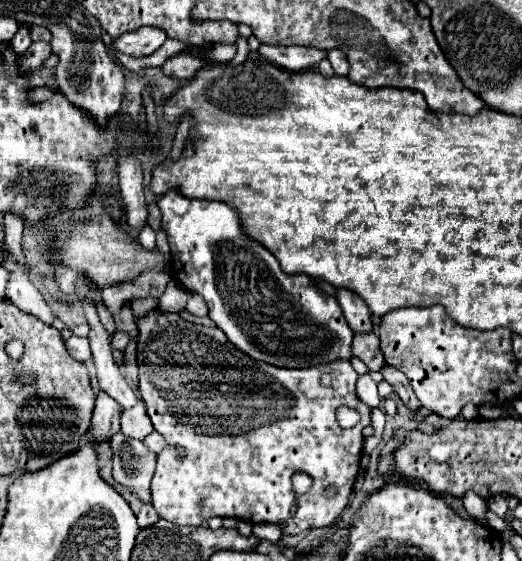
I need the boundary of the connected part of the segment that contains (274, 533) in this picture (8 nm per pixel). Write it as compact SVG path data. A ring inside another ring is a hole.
M256 524L254 532L258 532L262 540L270 540L270 542L278 542L282 538L282 528L278 524Z

